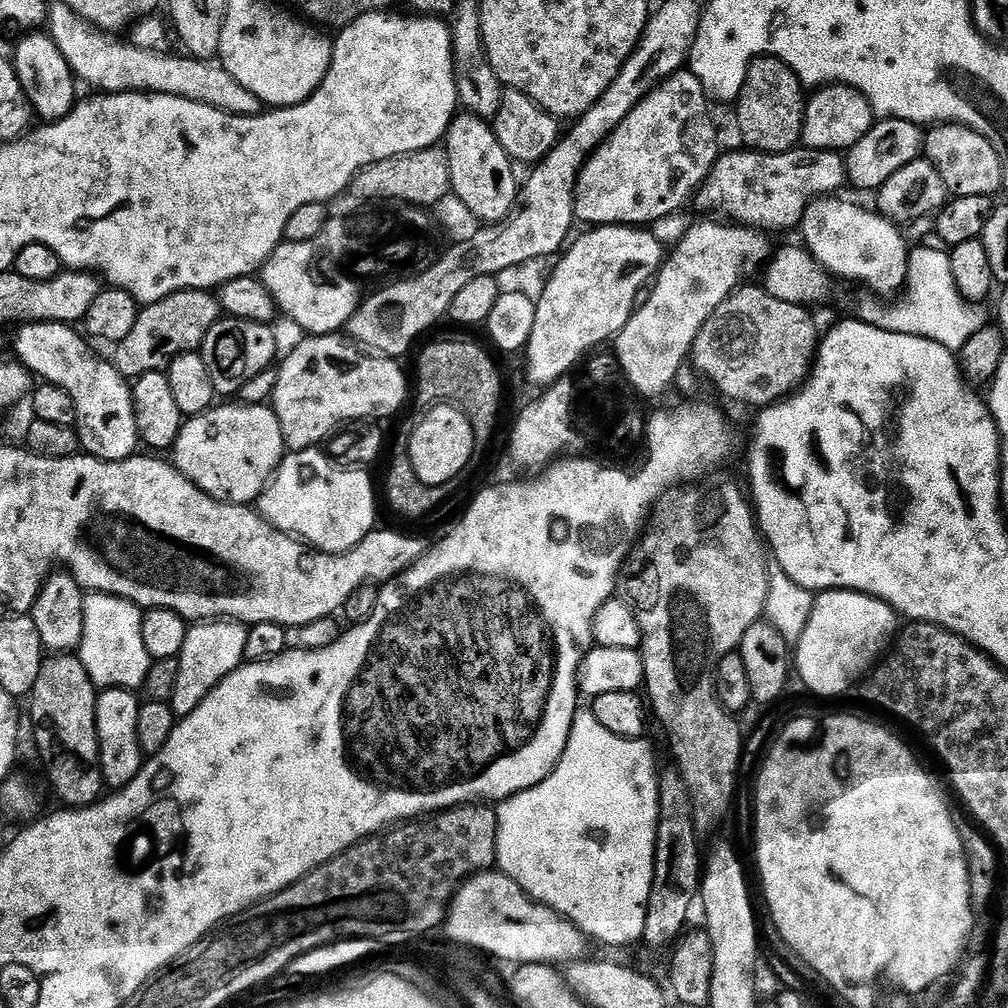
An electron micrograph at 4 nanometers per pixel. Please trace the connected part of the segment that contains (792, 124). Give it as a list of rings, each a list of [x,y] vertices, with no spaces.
[[[757,56],[748,66],[740,97],[734,102],[736,124],[749,149],[757,152],[790,152],[804,135],[806,92],[800,79],[776,56]]]

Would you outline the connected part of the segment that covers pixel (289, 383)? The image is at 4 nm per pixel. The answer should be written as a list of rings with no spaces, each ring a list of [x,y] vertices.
[[[333,334],[330,336],[308,336],[304,338],[304,341],[285,358],[284,361],[281,359],[280,373],[276,376],[276,385],[272,388],[272,400],[270,399],[270,407],[276,411],[276,417],[278,422],[282,426],[282,438],[284,439],[285,449],[289,453],[304,452],[307,448],[316,448],[320,446],[320,443],[335,430],[339,424],[343,426],[351,425],[353,422],[384,422],[387,416],[392,416],[400,407],[404,404],[404,399],[407,398],[408,392],[410,396],[410,380],[404,377],[404,372],[399,368],[397,361],[392,358],[381,358],[376,354],[365,354],[359,347],[353,346],[347,339],[339,340],[339,335]]]

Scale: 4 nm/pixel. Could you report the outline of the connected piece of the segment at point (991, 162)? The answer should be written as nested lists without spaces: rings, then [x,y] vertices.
[[[937,124],[927,129],[923,155],[942,174],[949,193],[957,196],[991,196],[1003,186],[1006,174],[1002,162],[986,138],[961,124]]]

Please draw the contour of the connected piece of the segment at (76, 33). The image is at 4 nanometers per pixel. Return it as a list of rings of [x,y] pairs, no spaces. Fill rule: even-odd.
[[[56,2],[48,9],[48,19],[46,21],[47,31],[52,40],[62,50],[66,62],[72,68],[72,74],[77,81],[86,83],[100,94],[111,94],[113,92],[143,92],[145,94],[155,94],[158,96],[177,96],[186,98],[190,102],[198,102],[206,106],[214,106],[218,110],[228,113],[229,116],[247,116],[249,118],[259,117],[262,105],[259,98],[250,94],[246,86],[239,84],[232,75],[225,70],[223,64],[212,60],[193,60],[191,55],[184,56],[163,56],[165,53],[160,50],[149,50],[137,48],[131,42],[123,44],[120,40],[115,40],[115,35],[101,30],[83,20],[70,6],[62,2]]]

